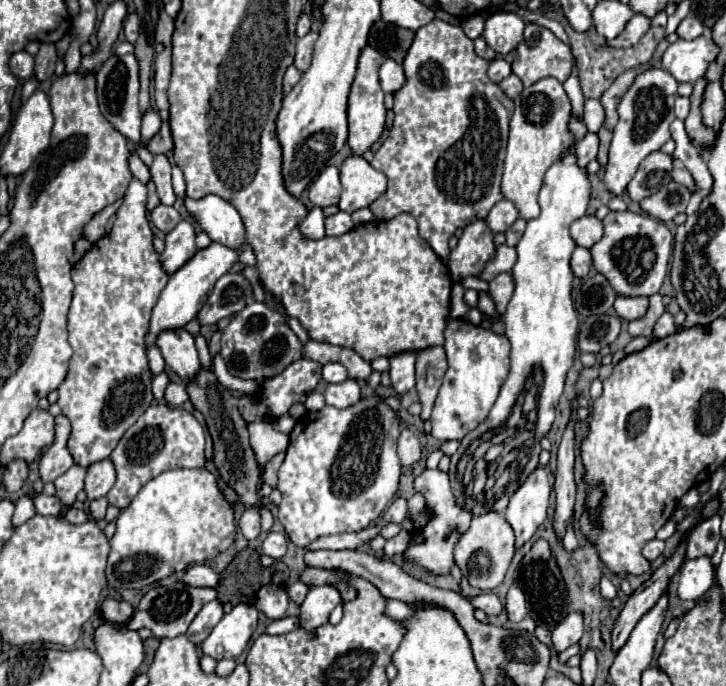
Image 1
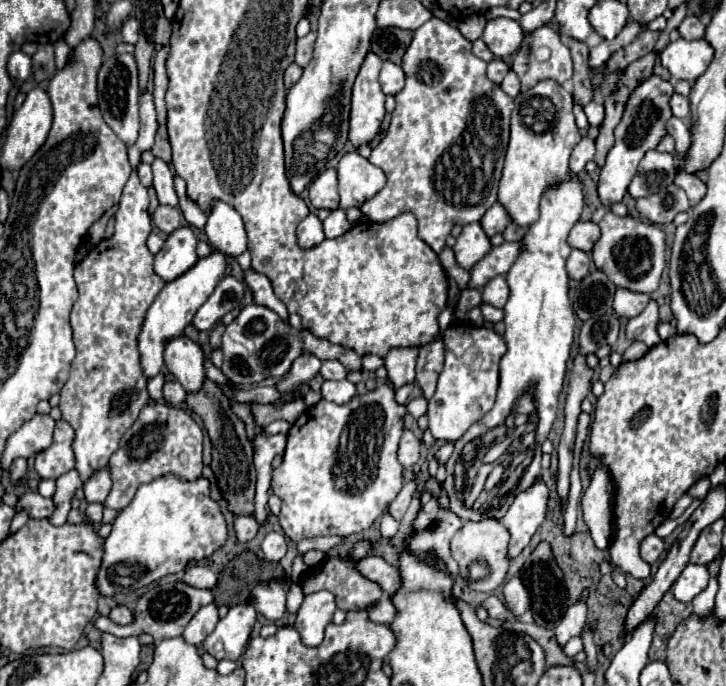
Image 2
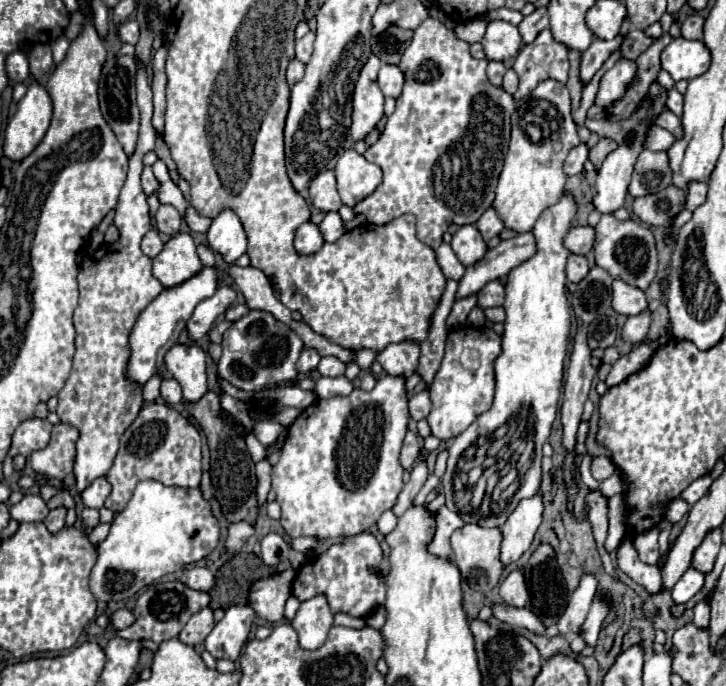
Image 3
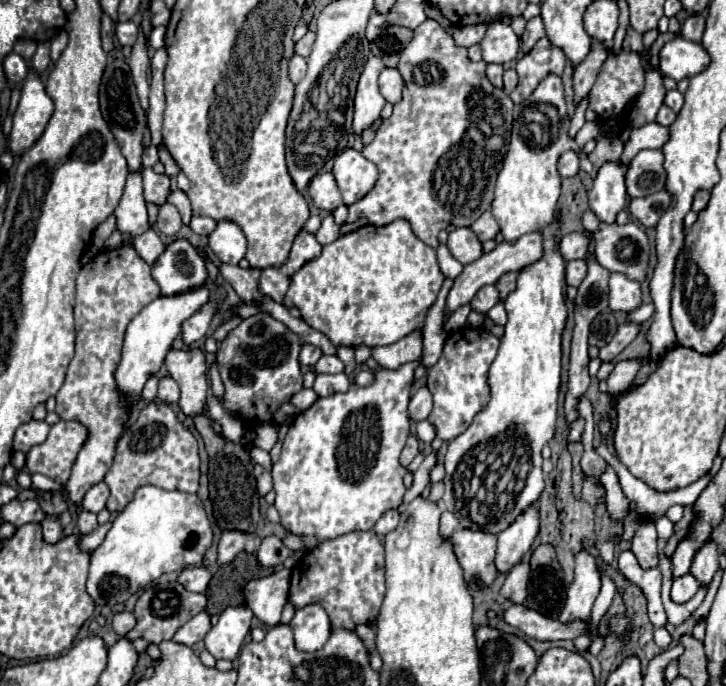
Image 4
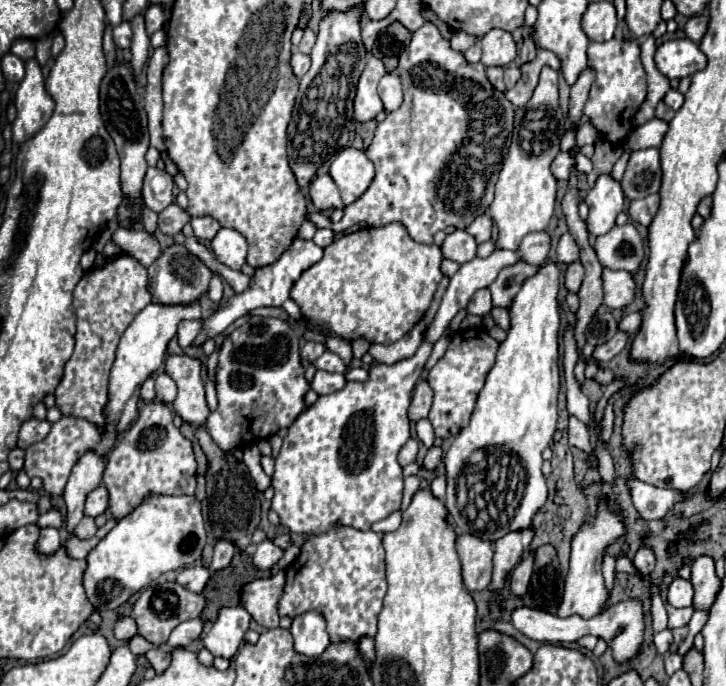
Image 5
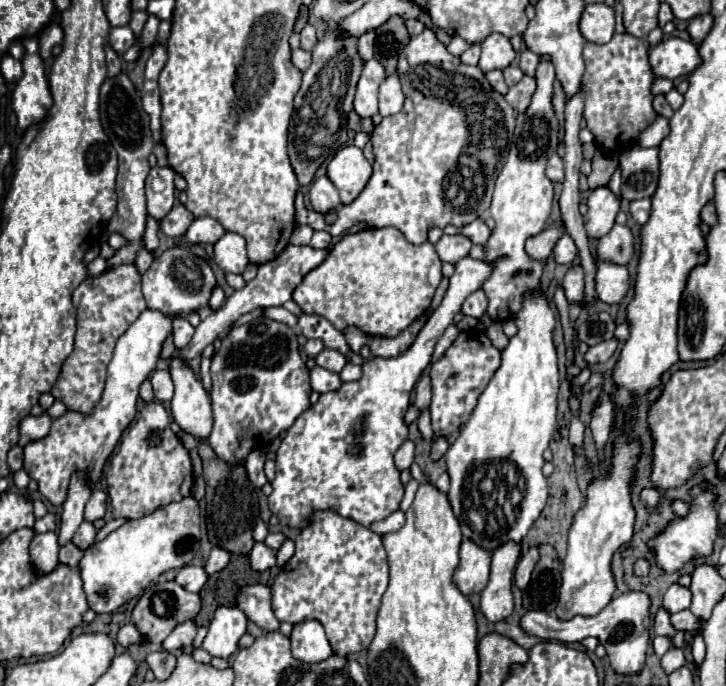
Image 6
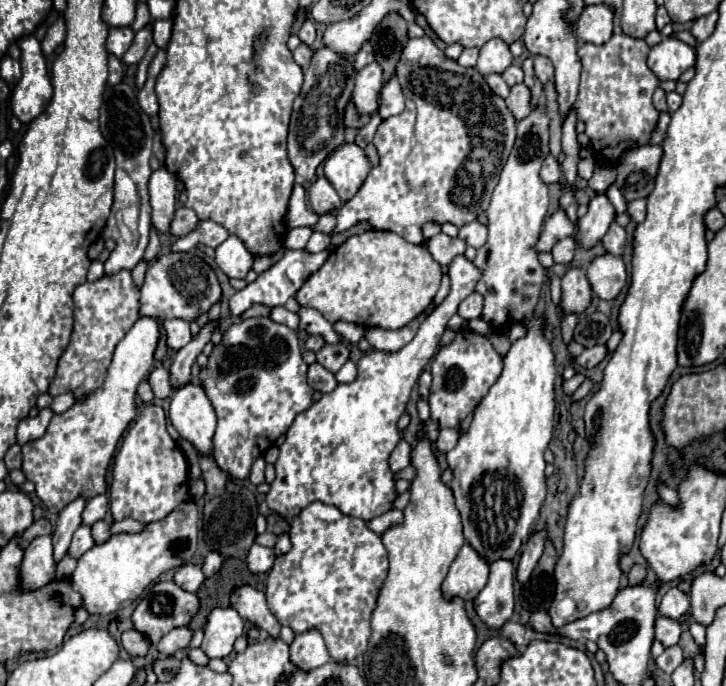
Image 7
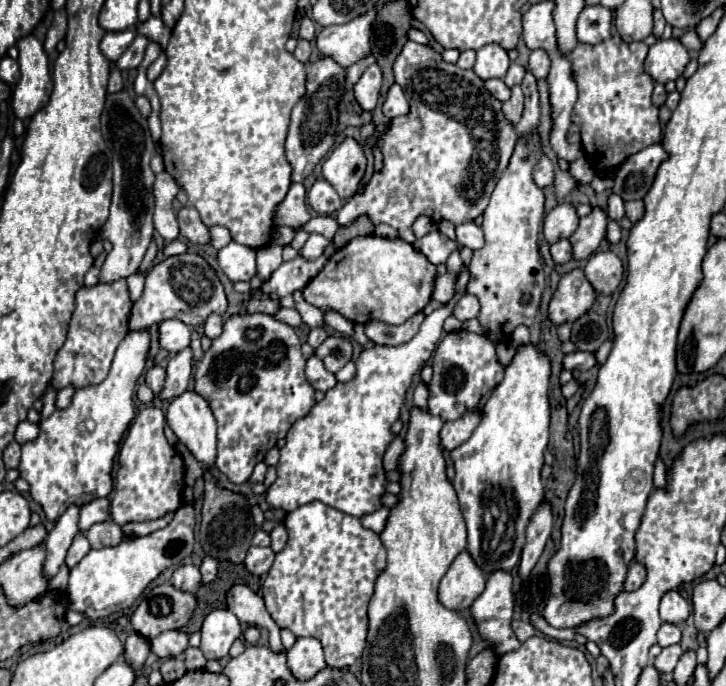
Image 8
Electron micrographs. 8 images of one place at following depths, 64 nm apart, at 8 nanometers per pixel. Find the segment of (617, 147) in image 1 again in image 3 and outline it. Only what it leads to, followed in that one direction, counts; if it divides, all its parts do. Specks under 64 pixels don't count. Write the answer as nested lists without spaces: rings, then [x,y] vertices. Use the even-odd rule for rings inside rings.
[[[656,82],[650,86],[648,94],[654,98],[654,102],[648,102],[644,100],[638,110],[628,118],[628,120],[620,120],[620,122],[610,122],[610,120],[600,120],[600,122],[592,122],[592,120],[586,120],[586,126],[596,132],[598,136],[608,136],[608,138],[614,138],[618,142],[618,150],[614,150],[612,154],[608,154],[608,158],[604,160],[604,164],[600,166],[598,170],[598,176],[596,176],[596,184],[594,184],[594,192],[592,192],[592,202],[594,202],[594,208],[600,212],[600,214],[614,214],[618,208],[624,206],[624,198],[626,198],[626,188],[630,184],[630,178],[632,178],[632,170],[634,170],[634,164],[636,164],[636,158],[638,154],[644,150],[642,148],[642,142],[644,142],[644,136],[648,132],[648,128],[654,124],[656,116],[666,108],[664,100],[666,100],[666,90],[660,88]]]

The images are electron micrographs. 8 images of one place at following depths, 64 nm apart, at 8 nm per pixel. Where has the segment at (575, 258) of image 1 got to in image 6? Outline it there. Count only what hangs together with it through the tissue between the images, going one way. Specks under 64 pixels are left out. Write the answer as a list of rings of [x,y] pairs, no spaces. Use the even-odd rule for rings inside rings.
[[[572,266],[566,272],[566,276],[562,280],[562,288],[564,288],[568,302],[576,302],[576,304],[584,302],[584,270],[582,270],[582,266]]]

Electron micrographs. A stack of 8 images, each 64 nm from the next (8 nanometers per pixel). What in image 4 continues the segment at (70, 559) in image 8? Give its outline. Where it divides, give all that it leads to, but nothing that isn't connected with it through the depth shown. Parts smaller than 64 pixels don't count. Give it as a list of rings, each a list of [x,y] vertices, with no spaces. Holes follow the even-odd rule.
[[[82,512],[80,516],[78,516],[78,520],[76,520],[76,526],[78,526],[78,532],[84,536],[84,534],[90,534],[90,532],[94,532],[96,530],[96,526],[98,526],[98,522],[96,522],[96,514],[92,514],[92,512]]]

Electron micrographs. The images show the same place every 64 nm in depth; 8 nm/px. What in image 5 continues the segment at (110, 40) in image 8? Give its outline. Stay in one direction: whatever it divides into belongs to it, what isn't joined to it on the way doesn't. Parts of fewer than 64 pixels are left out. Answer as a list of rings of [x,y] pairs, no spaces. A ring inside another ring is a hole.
[[[122,22],[118,26],[112,28],[112,38],[114,38],[114,44],[118,48],[130,48],[130,42],[132,42],[132,28],[130,28],[130,22]]]

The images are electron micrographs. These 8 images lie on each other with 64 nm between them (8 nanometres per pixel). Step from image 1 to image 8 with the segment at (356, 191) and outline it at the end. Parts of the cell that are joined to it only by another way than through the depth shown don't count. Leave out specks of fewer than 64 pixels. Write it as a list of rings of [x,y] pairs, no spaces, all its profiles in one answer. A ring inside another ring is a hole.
[[[344,138],[328,154],[322,164],[322,178],[328,180],[340,198],[348,200],[356,194],[366,172],[366,156],[354,138]]]

